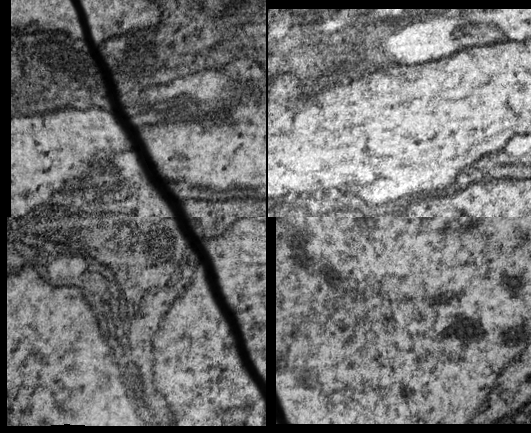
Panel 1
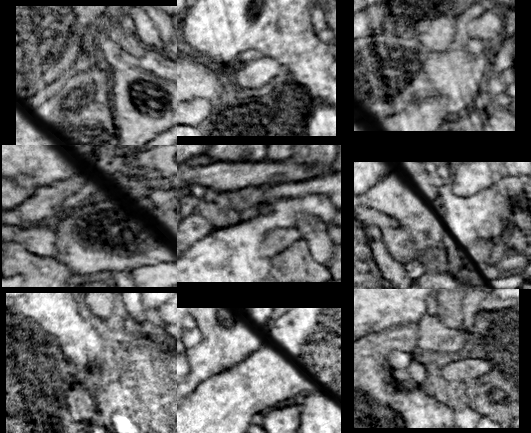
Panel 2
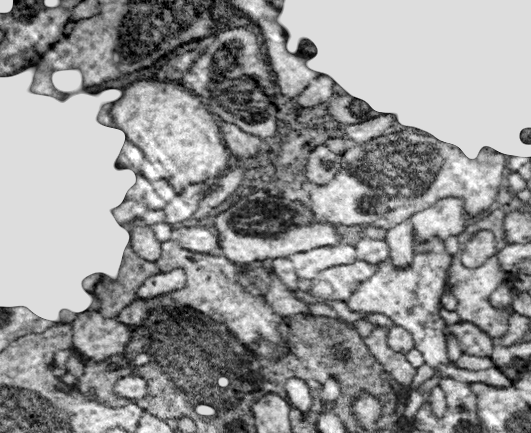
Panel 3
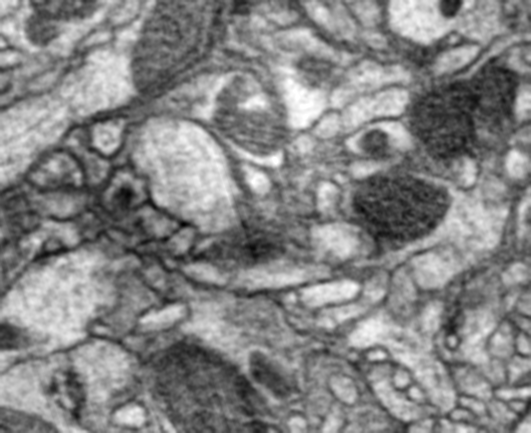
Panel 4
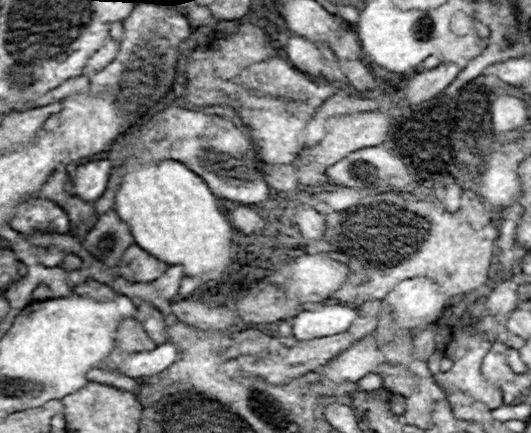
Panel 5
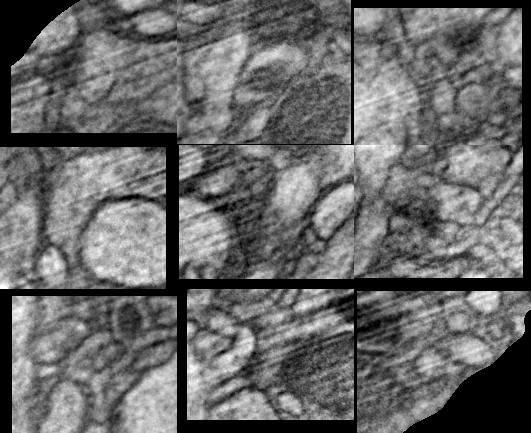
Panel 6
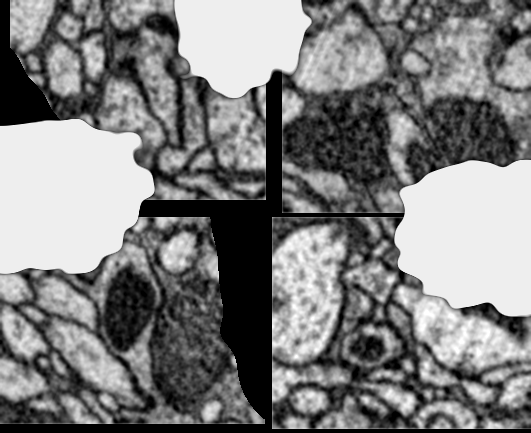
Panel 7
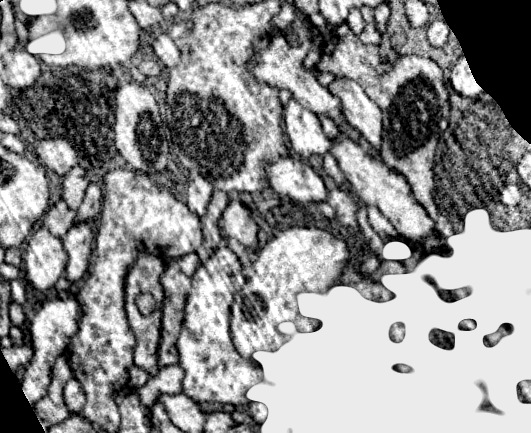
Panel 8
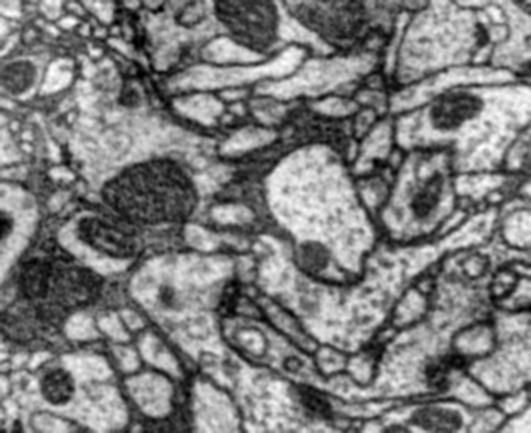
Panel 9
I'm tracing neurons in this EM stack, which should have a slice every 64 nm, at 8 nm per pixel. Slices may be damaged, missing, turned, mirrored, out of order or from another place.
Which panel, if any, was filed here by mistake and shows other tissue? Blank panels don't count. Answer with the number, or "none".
1

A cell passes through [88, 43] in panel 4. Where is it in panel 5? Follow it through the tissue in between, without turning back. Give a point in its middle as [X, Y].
[76, 85]

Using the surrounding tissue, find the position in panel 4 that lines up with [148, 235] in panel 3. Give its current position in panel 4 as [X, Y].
[153, 263]

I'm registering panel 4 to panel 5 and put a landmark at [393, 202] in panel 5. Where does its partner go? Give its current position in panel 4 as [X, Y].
[409, 176]

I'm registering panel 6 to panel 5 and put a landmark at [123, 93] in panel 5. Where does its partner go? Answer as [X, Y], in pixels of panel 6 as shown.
[19, 185]

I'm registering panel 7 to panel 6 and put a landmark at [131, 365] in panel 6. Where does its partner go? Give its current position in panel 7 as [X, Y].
[409, 353]

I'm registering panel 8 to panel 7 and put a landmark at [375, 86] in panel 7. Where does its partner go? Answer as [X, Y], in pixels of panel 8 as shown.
[117, 63]

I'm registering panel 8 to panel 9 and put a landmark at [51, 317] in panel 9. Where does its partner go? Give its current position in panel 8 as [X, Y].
[51, 127]

